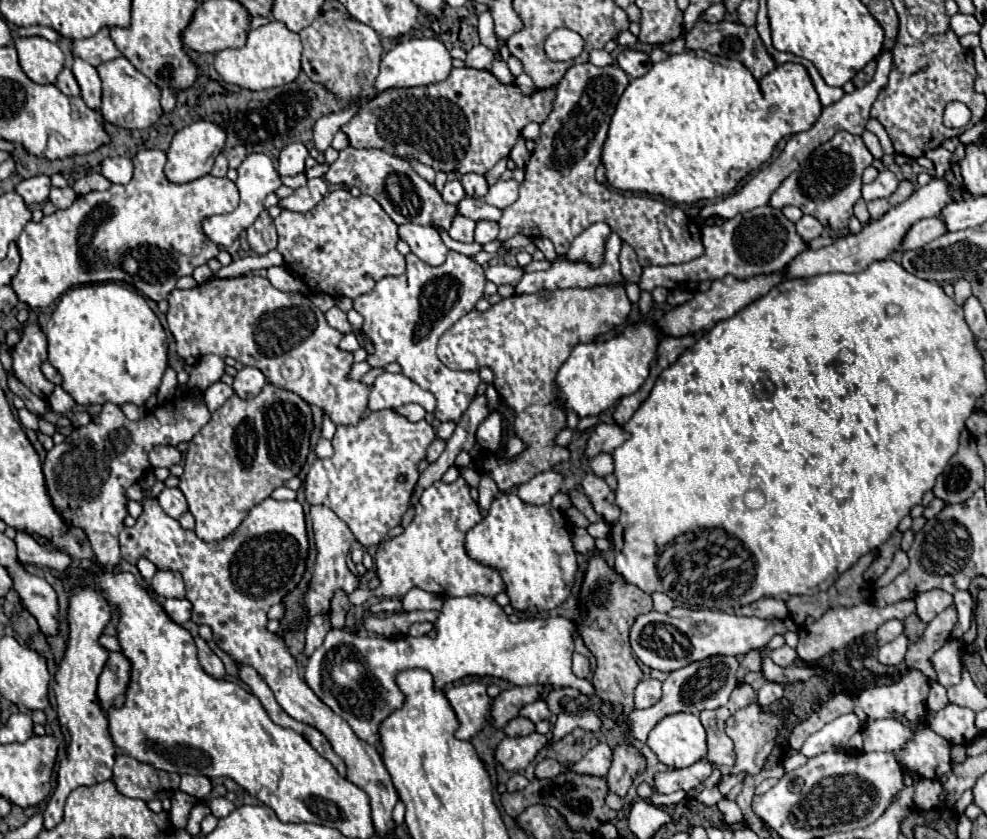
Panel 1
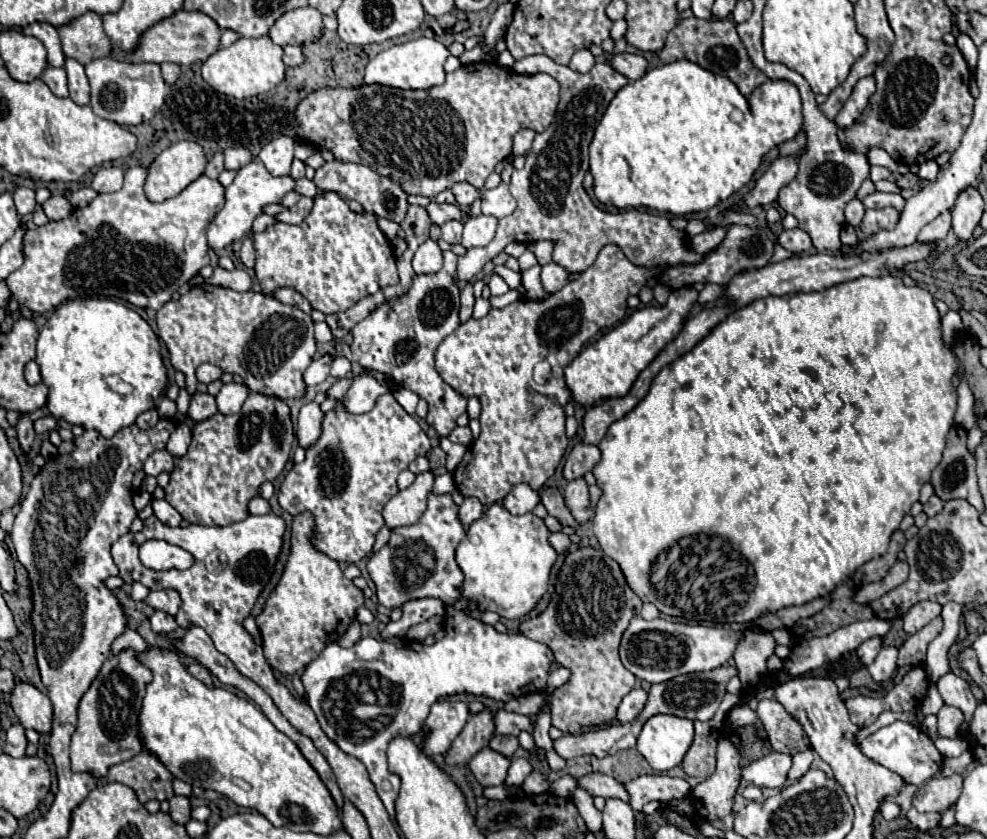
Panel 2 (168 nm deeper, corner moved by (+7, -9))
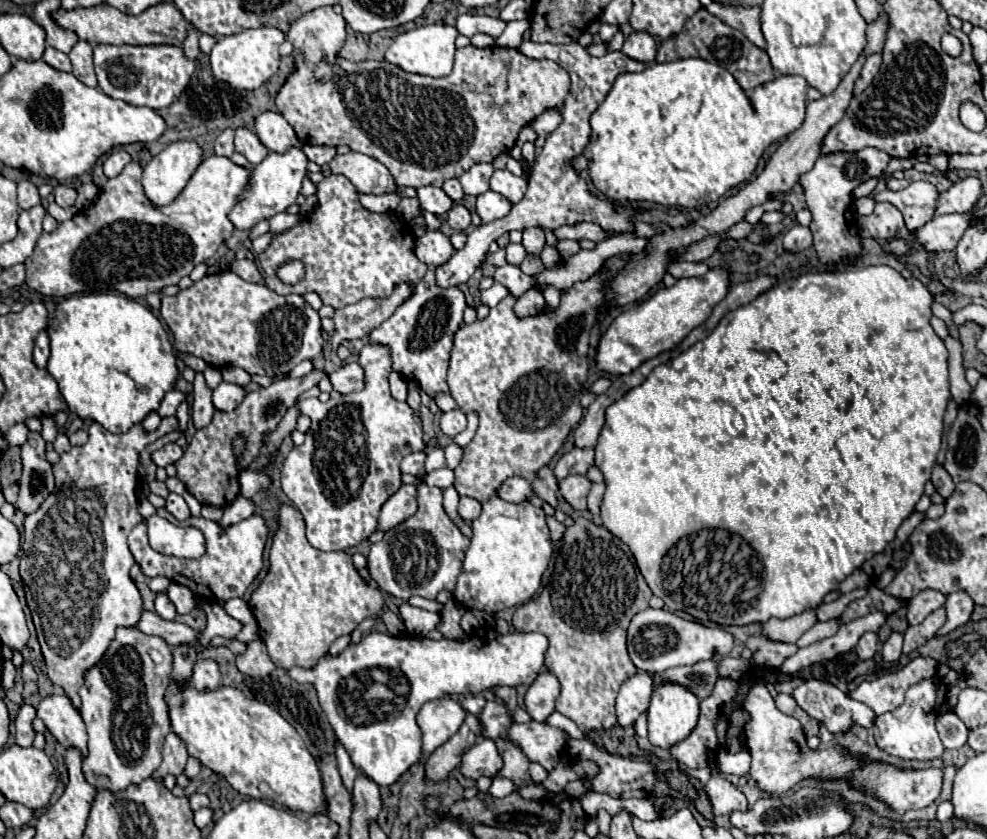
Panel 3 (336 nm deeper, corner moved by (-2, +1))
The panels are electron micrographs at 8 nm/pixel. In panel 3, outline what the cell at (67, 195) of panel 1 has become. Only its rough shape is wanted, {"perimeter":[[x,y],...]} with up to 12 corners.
{"perimeter":[[67,185],[55,187],[55,201],[63,209],[73,207],[75,189]]}

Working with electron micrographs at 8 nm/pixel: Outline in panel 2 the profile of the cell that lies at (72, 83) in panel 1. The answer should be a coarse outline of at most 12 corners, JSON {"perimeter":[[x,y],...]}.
{"perimeter":[[48,67],[40,79],[56,97],[68,97],[64,69]]}

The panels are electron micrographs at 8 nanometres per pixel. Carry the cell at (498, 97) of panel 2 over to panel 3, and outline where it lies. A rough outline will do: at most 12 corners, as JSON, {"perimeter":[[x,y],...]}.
{"perimeter":[[345,19],[287,33],[275,105],[309,145],[441,187],[509,153],[569,75],[517,49],[443,79],[339,57]]}

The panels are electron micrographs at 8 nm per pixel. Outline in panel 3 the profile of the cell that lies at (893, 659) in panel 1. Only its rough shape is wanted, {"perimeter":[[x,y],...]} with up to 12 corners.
{"perimeter":[[891,633],[881,647],[883,661],[901,657],[903,635]]}

